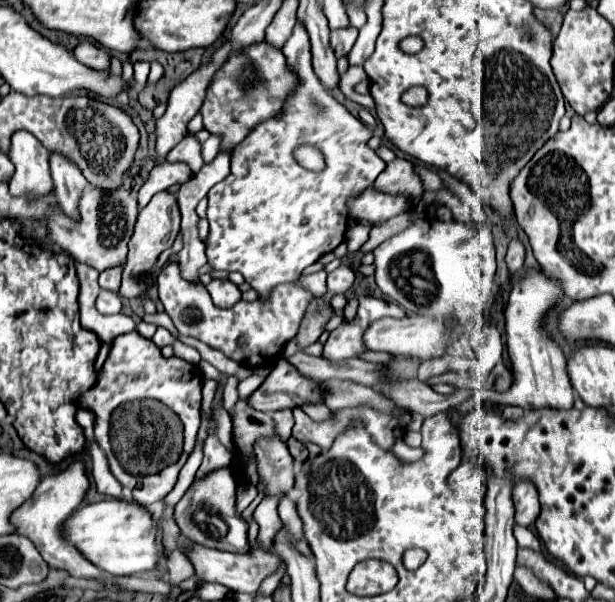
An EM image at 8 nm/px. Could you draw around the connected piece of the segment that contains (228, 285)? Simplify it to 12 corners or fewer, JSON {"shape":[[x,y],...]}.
{"shape":[[212,280],[206,290],[214,304],[232,308],[242,298],[230,280]]}

